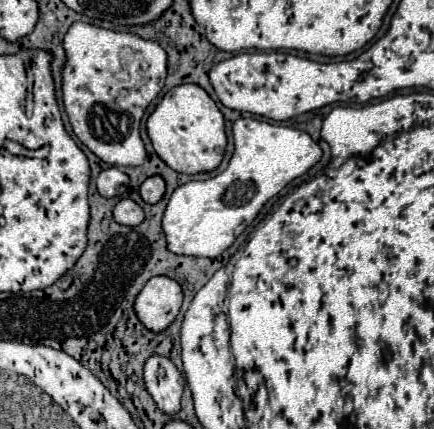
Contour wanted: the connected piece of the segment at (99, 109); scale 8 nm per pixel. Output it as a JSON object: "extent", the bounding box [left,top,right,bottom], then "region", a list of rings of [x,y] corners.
{"extent":[63,22,167,166],"region":[[[75,22],[65,38],[63,50],[67,62],[63,66],[63,106],[73,126],[75,136],[103,162],[111,166],[139,166],[145,160],[145,146],[139,136],[141,118],[145,108],[157,98],[161,92],[161,82],[165,84],[167,76],[167,52],[153,40],[143,40],[131,32],[113,32],[107,28],[91,26],[85,22]]]}

